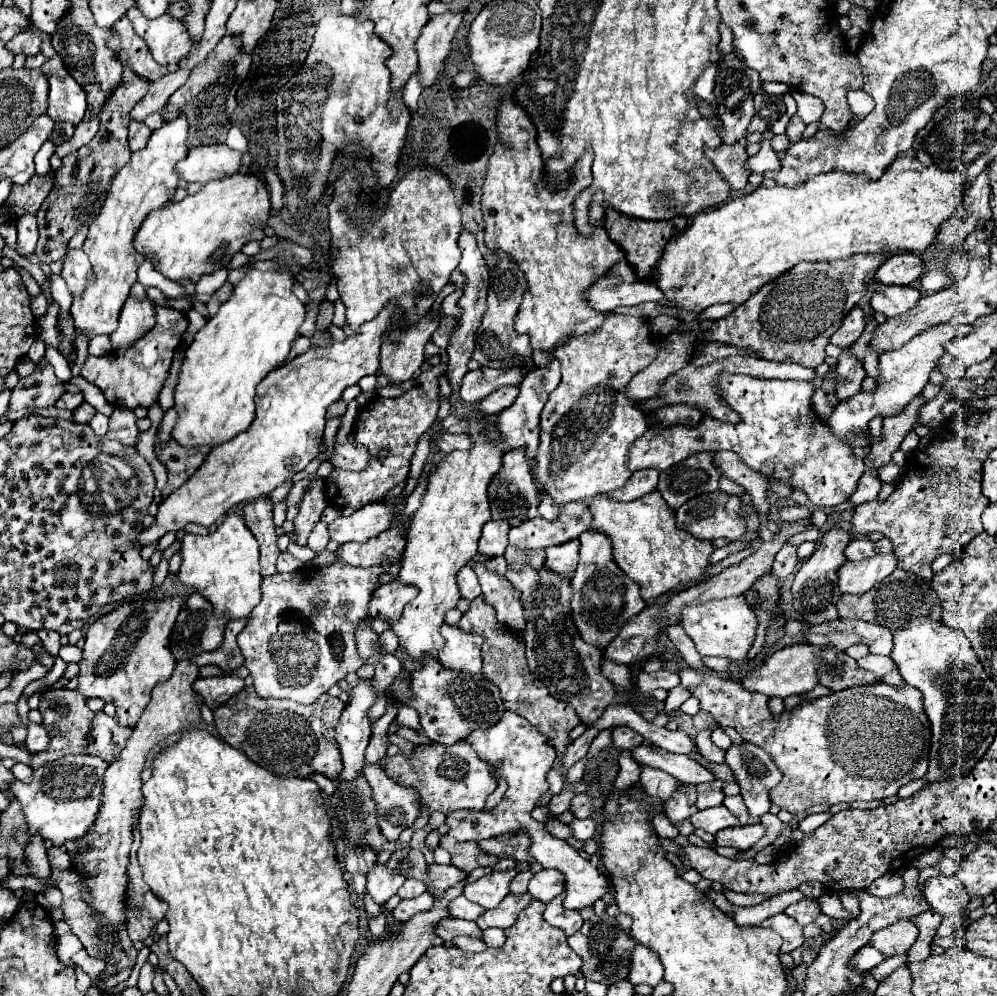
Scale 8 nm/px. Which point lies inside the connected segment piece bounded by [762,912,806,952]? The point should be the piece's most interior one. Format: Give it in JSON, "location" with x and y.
{"location":[793,934]}

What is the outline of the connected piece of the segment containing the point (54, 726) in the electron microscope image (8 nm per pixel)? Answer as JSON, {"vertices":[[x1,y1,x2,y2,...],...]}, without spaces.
{"vertices":[[52,688,40,696,38,710,44,718,44,728,50,736,50,748,40,754,38,752,32,754,32,766,30,766,32,770,36,770,38,766,44,766,46,762,54,762,64,754,82,754,86,750,86,734,90,732,90,722,94,712,86,706,86,698,80,696,80,692,68,690,68,688]]}

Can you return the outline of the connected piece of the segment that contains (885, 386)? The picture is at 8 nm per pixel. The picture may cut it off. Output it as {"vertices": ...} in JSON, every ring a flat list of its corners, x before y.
{"vertices":[[938,324,928,328,926,332,914,336,908,344,904,344,898,350,888,350,880,354,880,384,872,394,856,394,850,396,848,400,842,400,838,408,832,412,828,424,834,430,836,436,848,438,852,436,852,430,856,428,868,428,868,422,882,414,882,416,892,416,898,414,916,394,922,392,924,384,930,378,930,372,936,368,936,360,944,354,944,344,956,336,968,334,972,326,950,326,950,324]]}

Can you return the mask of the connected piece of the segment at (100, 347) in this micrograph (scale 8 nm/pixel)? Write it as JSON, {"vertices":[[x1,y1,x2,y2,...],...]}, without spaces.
{"vertices":[[99,335,90,342,90,356,104,356,110,352,110,338,106,335]]}

